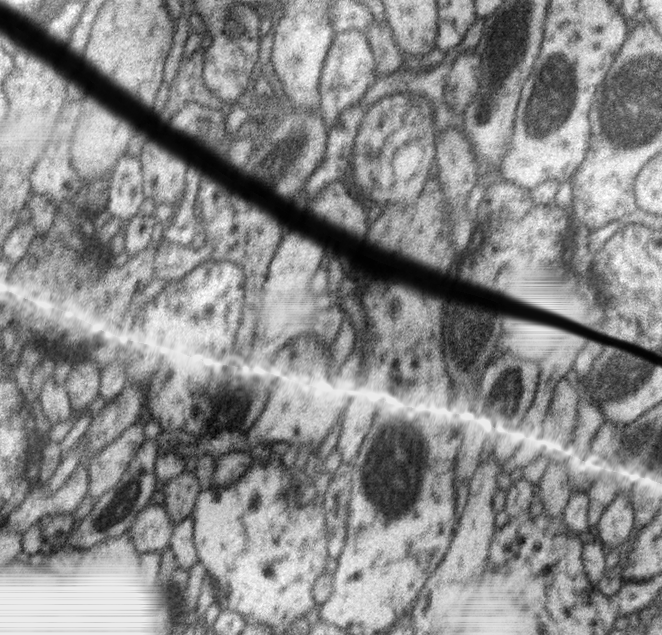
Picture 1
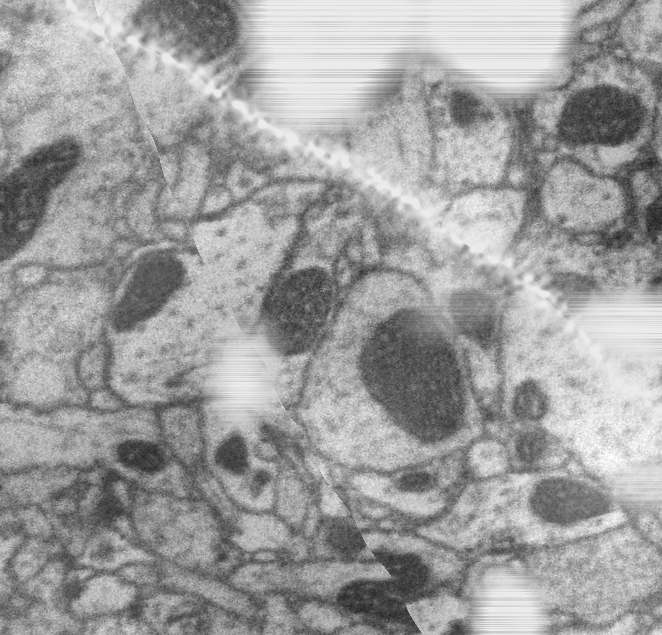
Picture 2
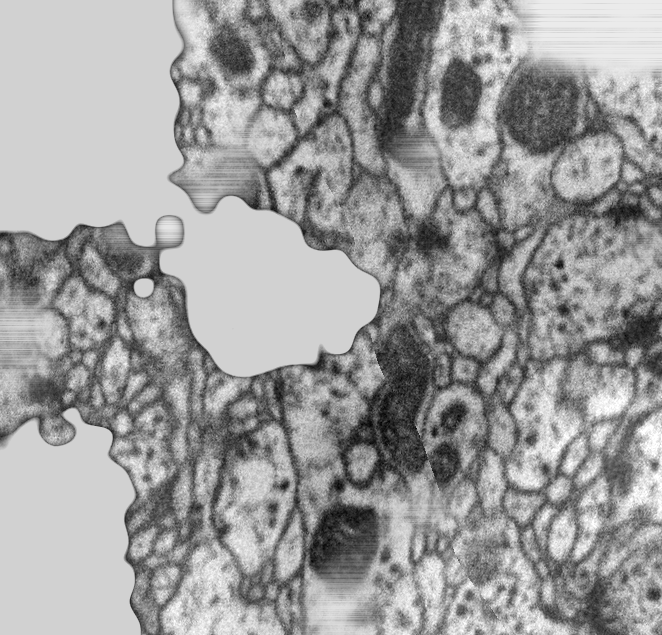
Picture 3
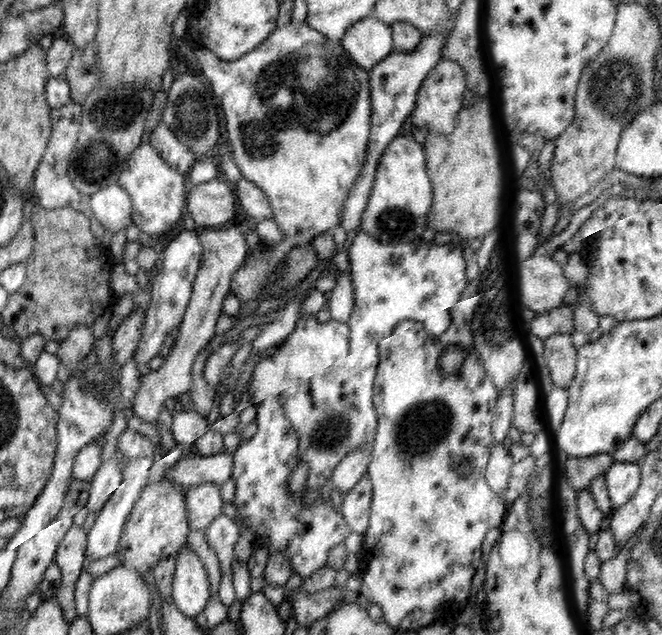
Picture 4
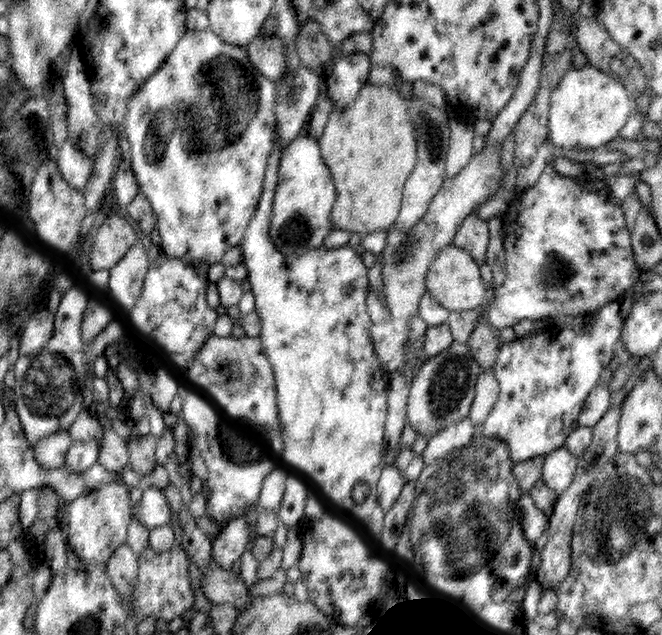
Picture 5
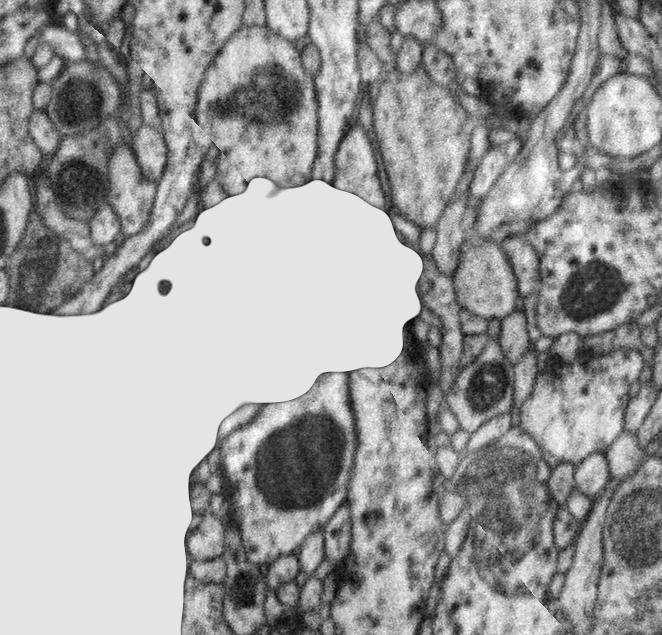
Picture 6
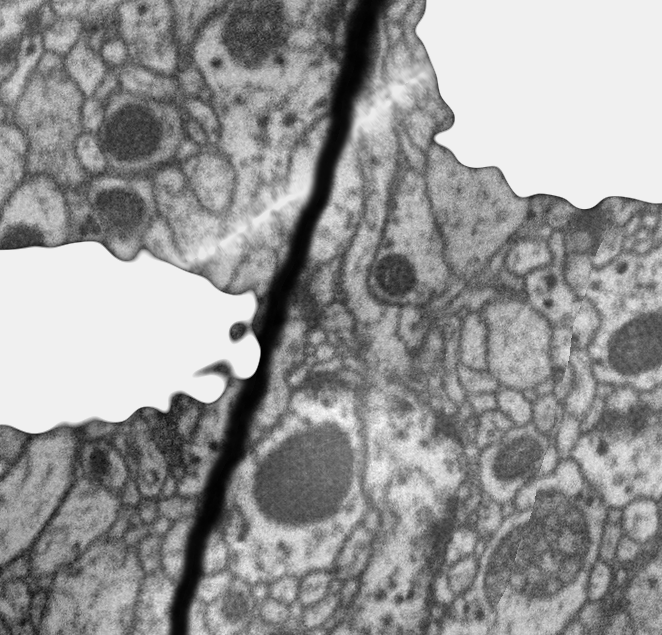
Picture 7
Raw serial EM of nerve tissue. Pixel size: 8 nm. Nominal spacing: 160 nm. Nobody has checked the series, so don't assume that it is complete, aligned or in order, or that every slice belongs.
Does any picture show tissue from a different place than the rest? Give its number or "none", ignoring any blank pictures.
2

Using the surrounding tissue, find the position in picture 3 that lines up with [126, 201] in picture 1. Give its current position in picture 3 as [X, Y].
[55, 353]

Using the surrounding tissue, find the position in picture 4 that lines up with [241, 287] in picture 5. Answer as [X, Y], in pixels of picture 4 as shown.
[345, 261]

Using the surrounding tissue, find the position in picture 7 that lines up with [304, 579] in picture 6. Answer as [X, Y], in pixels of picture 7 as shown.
[293, 609]

